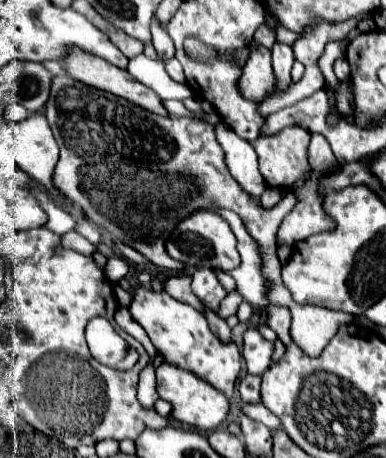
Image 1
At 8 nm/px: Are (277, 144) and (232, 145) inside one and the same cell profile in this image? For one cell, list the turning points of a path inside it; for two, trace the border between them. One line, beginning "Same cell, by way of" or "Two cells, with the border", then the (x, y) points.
Two cells, with the border (249, 141), (249, 144), (257, 153), (258, 167), (268, 187)

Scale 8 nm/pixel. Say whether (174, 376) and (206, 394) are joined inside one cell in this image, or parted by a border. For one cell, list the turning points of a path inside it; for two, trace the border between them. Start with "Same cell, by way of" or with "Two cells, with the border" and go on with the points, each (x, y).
Same cell, by way of (180, 390), (205, 392)

